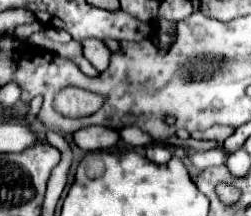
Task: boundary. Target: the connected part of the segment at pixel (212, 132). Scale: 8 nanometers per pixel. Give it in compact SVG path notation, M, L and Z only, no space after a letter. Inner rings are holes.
M215 125L215 127L209 127L205 131L195 131L191 133L193 139L209 139L209 141L217 141L217 143L223 143L235 129L231 127L223 127L223 125Z

